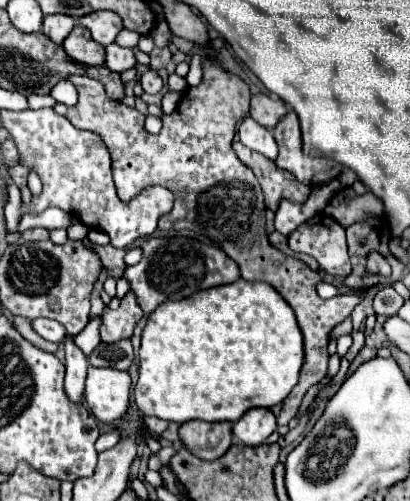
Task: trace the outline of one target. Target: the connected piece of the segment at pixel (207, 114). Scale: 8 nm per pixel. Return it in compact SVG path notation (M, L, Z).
M206 56L202 60L202 70L204 70L202 82L198 86L194 86L194 88L186 88L182 100L178 102L178 108L170 116L164 116L162 134L156 134L156 136L146 132L144 116L138 114L136 108L128 108L122 102L110 100L106 96L102 84L98 80L92 80L92 78L86 78L86 76L68 76L66 78L78 90L78 104L76 106L56 104L54 112L60 114L60 116L66 116L74 126L84 128L84 130L92 130L92 132L102 136L104 144L110 148L110 154L112 154L112 160L114 160L114 182L116 182L116 188L118 188L118 196L124 202L132 200L140 190L146 190L150 186L164 186L164 188L172 190L174 192L174 208L158 220L158 228L160 230L170 230L170 228L174 228L174 224L178 220L184 220L184 218L190 220L190 222L200 224L202 232L210 240L214 240L232 260L238 262L240 274L242 274L244 280L268 282L290 304L290 308L294 310L296 320L300 324L302 338L304 338L304 364L302 364L302 370L300 370L298 384L292 388L288 398L282 402L282 412L278 416L278 424L284 426L298 412L298 406L300 406L306 390L326 376L328 334L336 324L340 324L342 320L346 320L350 316L350 312L358 304L358 296L356 294L342 294L342 296L334 296L330 300L320 298L316 294L316 284L320 282L320 276L314 270L310 270L302 260L296 260L296 258L290 258L290 256L282 256L282 252L274 250L268 244L266 232L264 232L264 226L266 226L264 210L266 210L266 206L264 206L264 200L262 200L262 190L260 190L258 178L254 176L254 172L246 164L242 164L236 158L236 154L232 150L232 138L236 134L236 124L238 124L240 118L244 118L248 114L250 88L242 78L238 78L236 74L230 74L228 70L224 70L224 66L222 66L222 62L218 58Z

